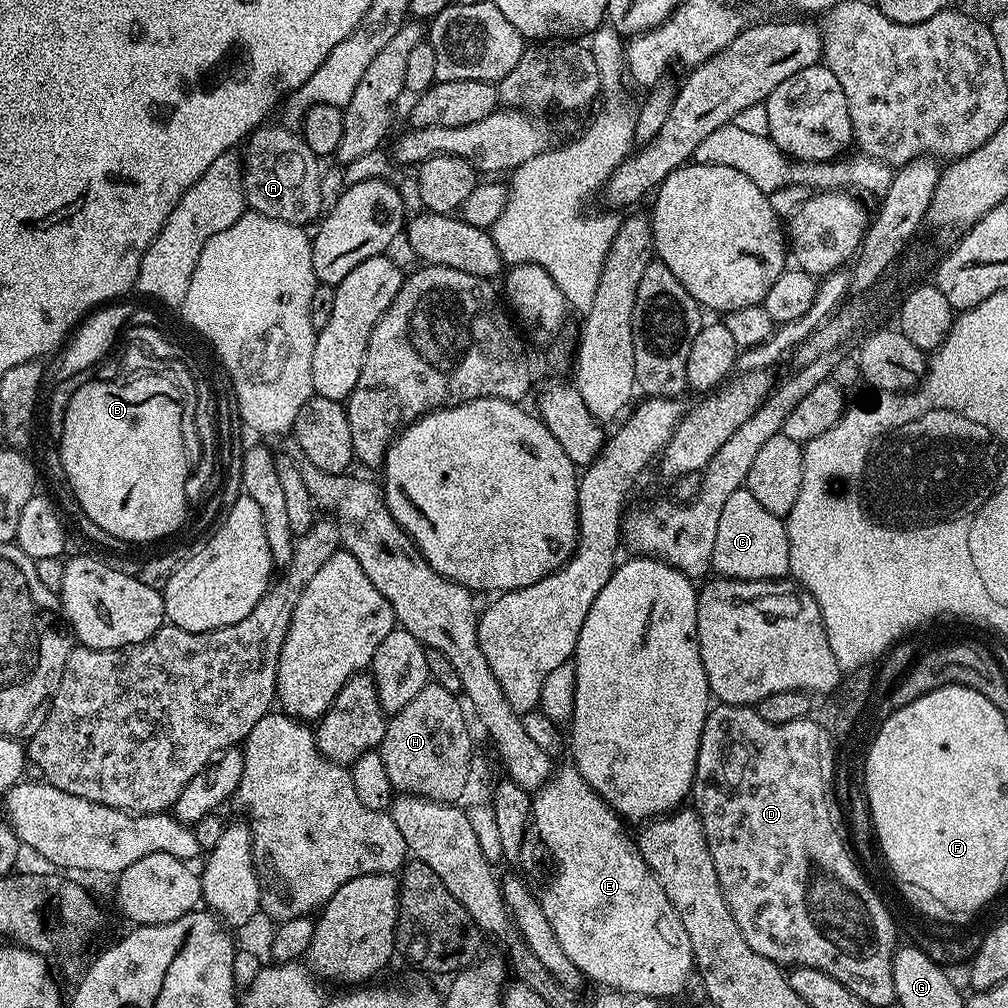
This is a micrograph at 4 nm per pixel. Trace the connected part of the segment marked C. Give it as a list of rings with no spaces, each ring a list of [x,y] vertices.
[[[747,486],[734,490],[734,494],[726,498],[726,507],[718,518],[713,569],[730,580],[782,580],[789,575],[789,562],[790,546],[785,521],[760,505]]]

